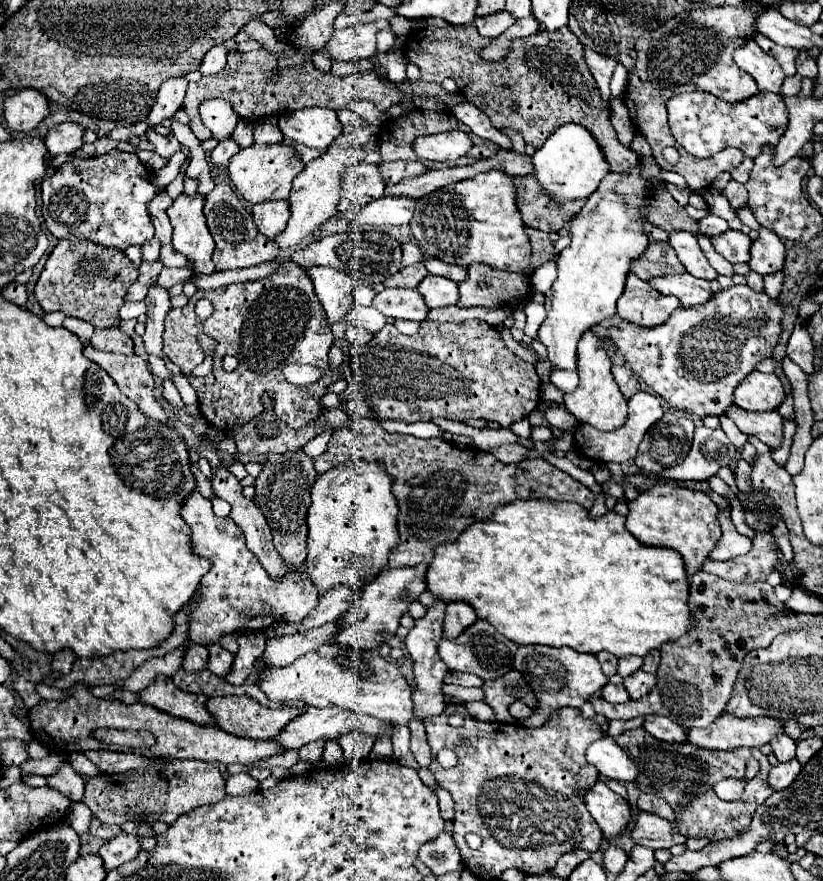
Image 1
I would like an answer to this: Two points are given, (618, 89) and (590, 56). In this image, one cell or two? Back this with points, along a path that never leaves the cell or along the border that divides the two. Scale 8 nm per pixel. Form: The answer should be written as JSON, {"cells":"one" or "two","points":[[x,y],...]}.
{"cells":"two","points":[[612,95],[610,91],[610,81],[614,69],[618,65],[618,63]]}

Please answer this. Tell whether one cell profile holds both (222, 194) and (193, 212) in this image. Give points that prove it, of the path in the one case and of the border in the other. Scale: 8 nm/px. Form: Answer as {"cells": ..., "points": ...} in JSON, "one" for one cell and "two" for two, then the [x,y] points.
{"cells":"two","points":[[204,196],[203,211],[209,231],[215,242],[215,250],[212,254],[215,271]]}

